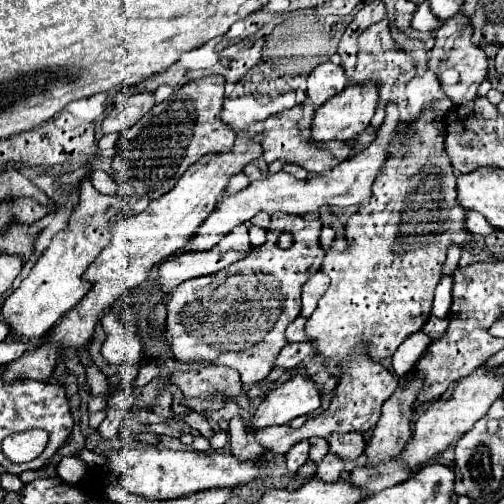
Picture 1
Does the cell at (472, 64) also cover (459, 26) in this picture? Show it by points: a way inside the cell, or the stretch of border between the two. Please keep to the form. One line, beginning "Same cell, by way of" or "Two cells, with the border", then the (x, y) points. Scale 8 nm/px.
Same cell, by way of (464, 46)

